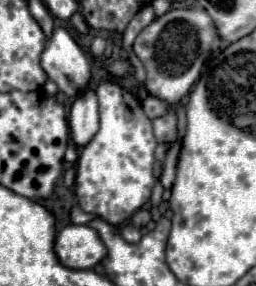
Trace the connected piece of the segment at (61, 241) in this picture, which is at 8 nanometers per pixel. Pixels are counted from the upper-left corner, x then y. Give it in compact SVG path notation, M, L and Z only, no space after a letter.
M67 225L57 233L53 249L69 269L93 269L105 257L105 245L89 225Z

